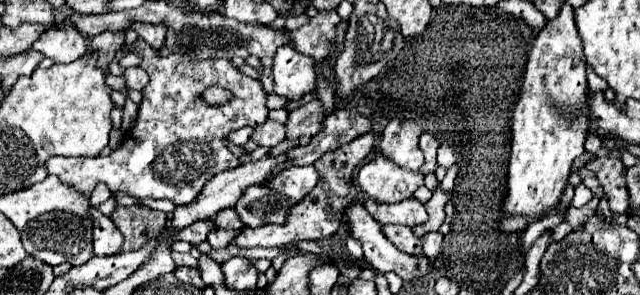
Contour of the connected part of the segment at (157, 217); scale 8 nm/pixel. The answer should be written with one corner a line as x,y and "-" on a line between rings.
117,205
111,213
111,219
113,223
121,223
121,233
125,233
123,251
141,249
165,229
165,213
149,207

